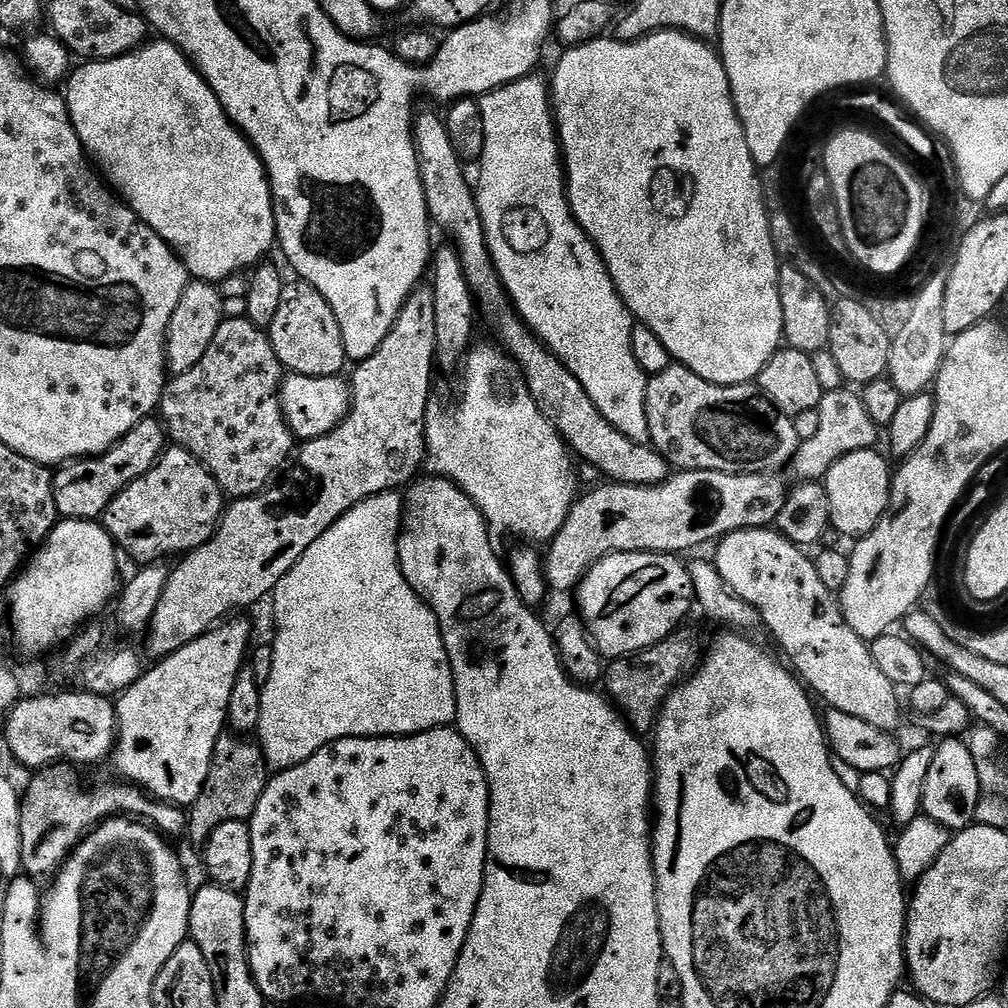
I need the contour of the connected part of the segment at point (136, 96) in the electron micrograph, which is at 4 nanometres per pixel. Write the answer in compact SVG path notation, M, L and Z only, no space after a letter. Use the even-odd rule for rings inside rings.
M163 38L154 40L126 56L119 56L113 60L90 60L81 63L79 65L81 68L73 67L66 80L68 113L84 151L87 152L89 161L98 169L99 175L103 177L108 187L134 210L134 214L138 214L141 222L150 226L150 230L154 230L154 234L158 234L162 242L172 247L172 252L184 263L189 277L221 282L220 280L226 279L227 276L234 275L239 268L248 270L261 263L267 257L264 255L277 243L272 186L268 183L268 174L264 171L264 164L260 161L256 149L248 143L243 132L225 114L224 107L218 102L214 90L210 90L210 86L200 77L200 71L184 57L184 53L175 44Z

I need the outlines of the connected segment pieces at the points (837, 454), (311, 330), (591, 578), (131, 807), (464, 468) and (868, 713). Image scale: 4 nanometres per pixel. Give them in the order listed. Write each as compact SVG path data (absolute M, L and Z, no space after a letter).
M842 386L833 392L826 392L820 405L816 407L818 414L818 430L810 438L801 440L792 456L790 471L800 480L823 481L824 475L846 454L854 454L858 450L875 449L878 425L866 414L866 406L862 406L859 395L855 391Z
M299 278L293 281L293 284L292 281L285 283L278 315L266 330L268 340L274 346L274 354L278 354L278 362L289 373L306 374L310 378L341 375L349 358L334 310L330 310L326 298L322 298L314 286Z
M611 552L601 558L589 572L584 575L575 589L578 615L583 620L592 643L604 658L629 656L660 644L667 636L685 623L688 611L694 608L691 574L682 562L672 554L658 552Z
M67 764L41 768L33 775L36 777L29 782L28 789L23 789L20 801L21 869L29 877L55 877L80 841L96 825L111 820L113 816L122 815L139 820L141 824L147 824L168 838L173 838L179 832L181 835L187 829L188 817L183 807L156 800L142 789L124 782L115 782L87 792L72 772L75 771Z
M477 343L469 351L468 355L462 361L462 373L464 372L464 381L460 384L460 405L457 408L439 408L436 402L429 403L428 420L424 424L424 437L426 438L426 468L433 476L444 476L452 480L459 488L464 491L474 502L480 513L484 515L484 520L488 525L494 526L494 532L497 537L500 536L521 536L521 541L536 542L532 540L544 540L550 542L558 534L558 530L566 522L568 512L572 509L574 501L577 499L578 481L576 469L574 467L574 456L563 437L556 432L555 427L543 416L534 398L528 392L528 388L523 379L512 377L514 374L514 364L511 359L499 347L491 348L488 344Z
M771 527L743 528L720 537L715 545L716 573L734 595L758 610L763 627L772 631L773 638L788 655L787 663L794 669L795 675L817 697L820 695L828 708L842 710L842 714L854 714L854 718L862 718L862 722L870 722L870 726L878 726L878 730L895 733L900 724L900 700L902 704L897 685L892 684L882 670L878 670L869 641L850 630L846 618L840 613L839 599L826 590L822 578L818 578L815 559L807 556L803 547L790 543L783 531L772 531L776 530Z

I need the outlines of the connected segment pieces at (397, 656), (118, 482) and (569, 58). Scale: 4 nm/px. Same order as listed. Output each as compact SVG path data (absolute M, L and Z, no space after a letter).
M399 491L383 492L377 496L358 502L326 534L322 534L308 547L306 554L298 558L298 562L278 582L276 591L270 597L272 612L276 615L276 640L271 641L274 654L274 666L270 670L270 678L260 690L262 698L262 718L258 729L258 743L269 769L283 770L293 768L306 758L310 758L322 746L347 736L417 736L420 732L429 732L435 728L449 727L456 718L456 695L454 694L454 678L450 658L446 654L446 646L442 642L438 618L428 609L420 595L410 587L400 569L398 558L398 538L402 531L402 521L406 504Z
M149 418L138 422L110 450L100 456L85 456L83 460L69 460L55 469L52 485L56 511L65 520L96 520L103 517L110 502L130 482L142 478L164 455L169 443L168 433L159 419Z
M665 30L650 32L640 40L601 38L571 45L561 54L556 69L550 75L550 99L552 114L556 117L556 134L560 138L568 205L578 226L582 226L606 262L606 270L624 305L639 323L658 334L658 342L666 346L675 363L688 367L711 384L746 384L759 377L766 362L770 362L770 358L782 347L782 298L778 298L778 274L782 260L771 240L760 173L750 154L750 146L746 146L746 134L740 115L736 113L726 66L720 59L719 51L708 44L711 43L686 32Z

